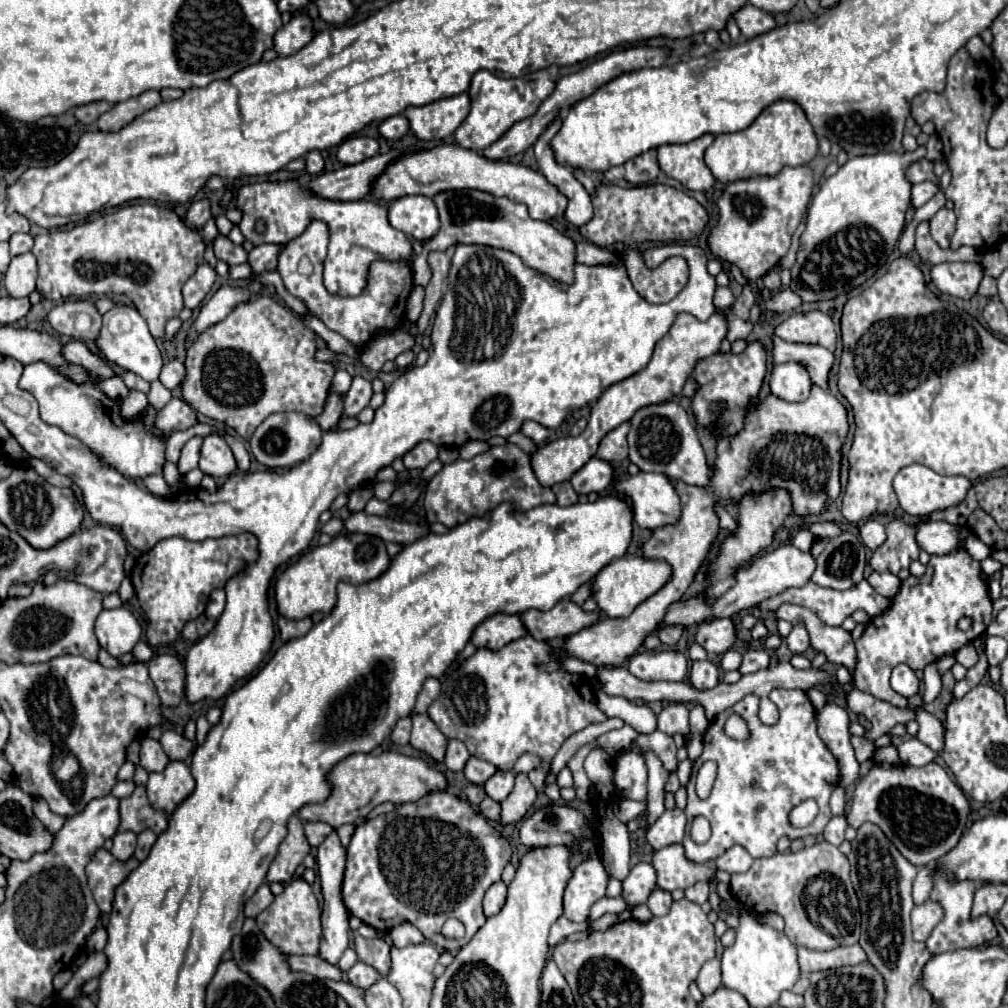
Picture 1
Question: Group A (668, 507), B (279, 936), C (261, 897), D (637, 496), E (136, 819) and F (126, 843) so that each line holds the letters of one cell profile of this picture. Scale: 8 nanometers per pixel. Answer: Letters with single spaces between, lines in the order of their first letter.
A D
B
C
E
F

